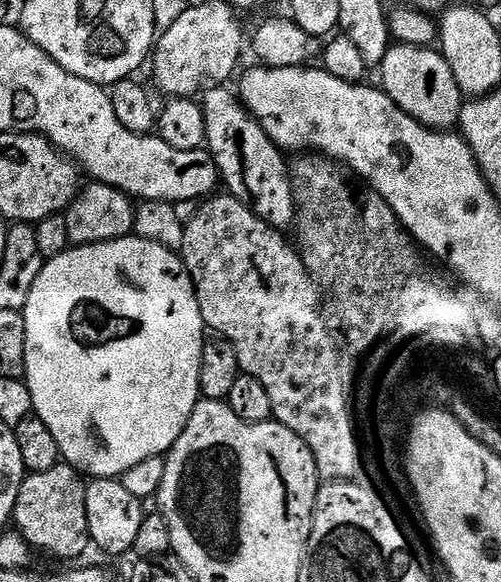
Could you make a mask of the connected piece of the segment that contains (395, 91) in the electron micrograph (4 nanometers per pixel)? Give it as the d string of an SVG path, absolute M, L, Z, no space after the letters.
M391 45L380 67L381 89L408 116L415 118L430 130L445 130L457 127L462 111L464 95L452 76L452 68L437 49L429 46Z

